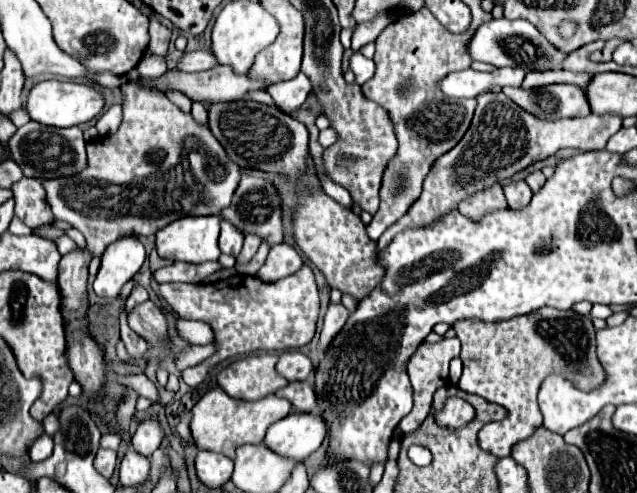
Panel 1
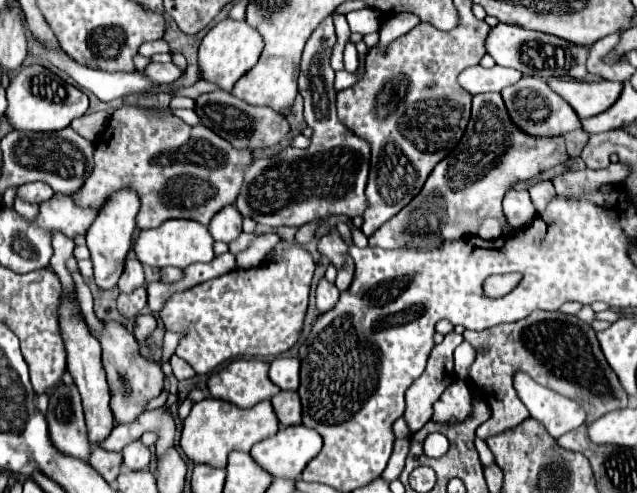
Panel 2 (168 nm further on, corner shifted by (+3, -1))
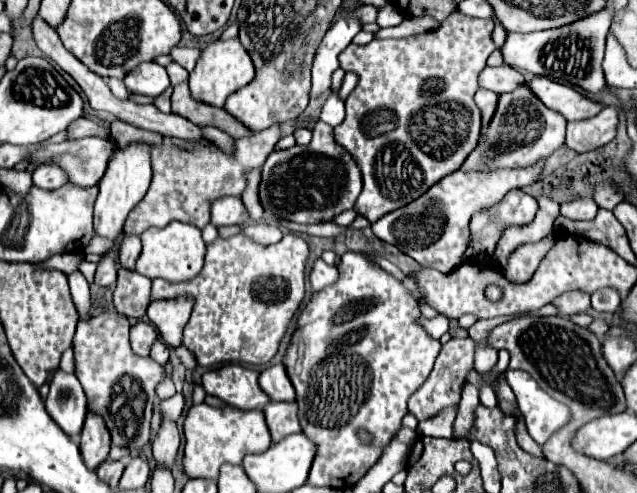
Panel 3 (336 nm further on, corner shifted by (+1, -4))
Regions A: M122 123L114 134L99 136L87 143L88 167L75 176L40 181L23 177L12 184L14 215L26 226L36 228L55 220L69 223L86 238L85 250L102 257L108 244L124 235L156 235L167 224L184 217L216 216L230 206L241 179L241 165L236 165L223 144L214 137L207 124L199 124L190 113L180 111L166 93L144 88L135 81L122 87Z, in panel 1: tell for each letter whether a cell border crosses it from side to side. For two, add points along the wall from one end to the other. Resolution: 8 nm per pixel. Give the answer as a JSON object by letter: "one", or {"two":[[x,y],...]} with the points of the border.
{"A":{"two":[[43,181],[42,185],[47,204],[55,219]]}}

